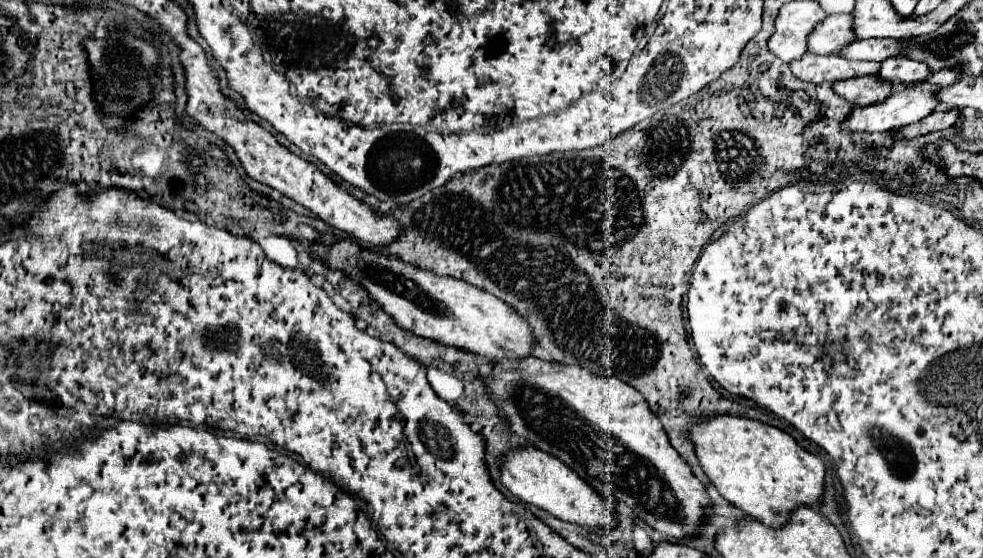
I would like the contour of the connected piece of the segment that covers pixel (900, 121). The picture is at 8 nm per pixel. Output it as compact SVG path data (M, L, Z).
M961 65L957 67L945 67L937 73L931 73L931 77L927 81L923 81L923 85L915 85L913 89L895 89L895 95L891 95L887 101L879 103L879 105L869 105L869 107L855 107L855 113L851 113L851 117L843 123L843 129L849 131L867 131L867 133L875 133L875 131L889 131L889 129L901 129L905 125L917 123L925 117L929 117L933 111L937 111L939 107L939 99L935 97L937 89L943 87L951 87L955 85L959 79L963 77L963 69Z

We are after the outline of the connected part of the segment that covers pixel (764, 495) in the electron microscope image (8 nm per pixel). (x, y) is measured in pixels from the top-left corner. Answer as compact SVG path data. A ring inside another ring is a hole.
M719 415L691 429L699 463L717 491L745 515L781 529L801 505L821 505L825 493L825 463L801 449L787 433L745 417Z

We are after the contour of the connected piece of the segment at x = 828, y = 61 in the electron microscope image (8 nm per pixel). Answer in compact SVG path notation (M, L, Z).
M807 53L807 57L803 57L803 61L793 61L791 63L791 71L795 73L795 77L803 79L803 81L813 81L813 83L821 83L821 81L843 81L843 79L851 79L851 77L859 77L859 75L879 75L881 63L877 61L851 61L839 55L815 55L815 53Z

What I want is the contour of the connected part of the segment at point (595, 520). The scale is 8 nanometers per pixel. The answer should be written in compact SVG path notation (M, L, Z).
M517 449L505 457L503 465L503 485L519 497L523 503L535 505L561 521L575 523L589 529L605 529L611 531L619 525L617 511L613 503L605 501L591 485L579 479L567 465L563 465L557 457L551 457L545 451L535 449Z

